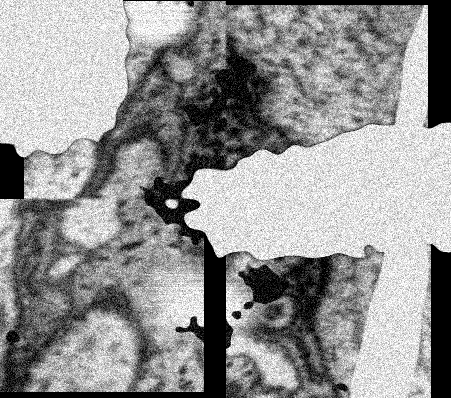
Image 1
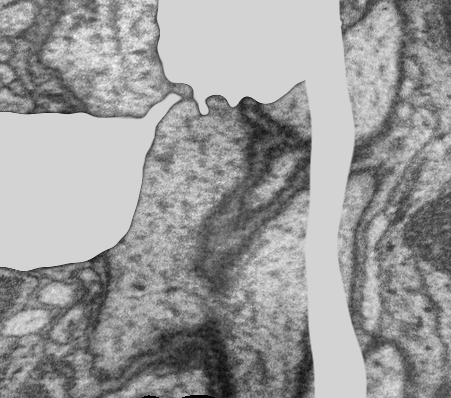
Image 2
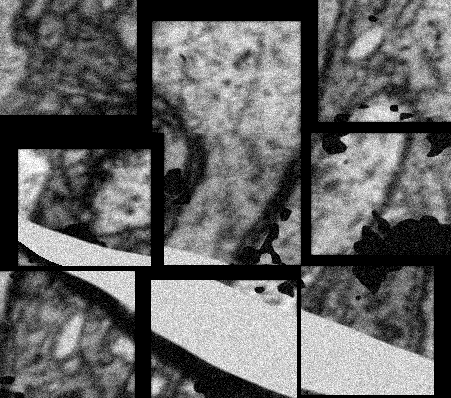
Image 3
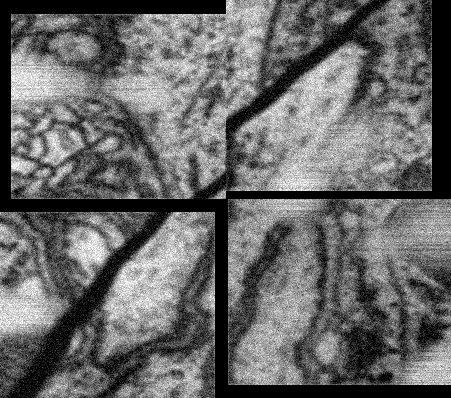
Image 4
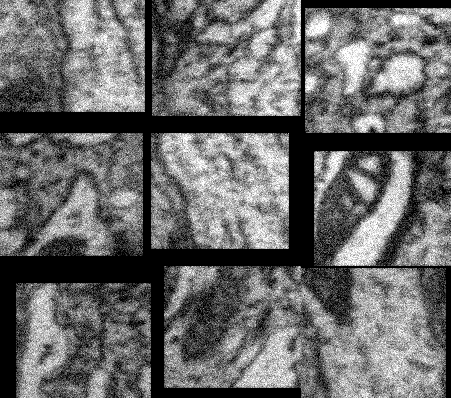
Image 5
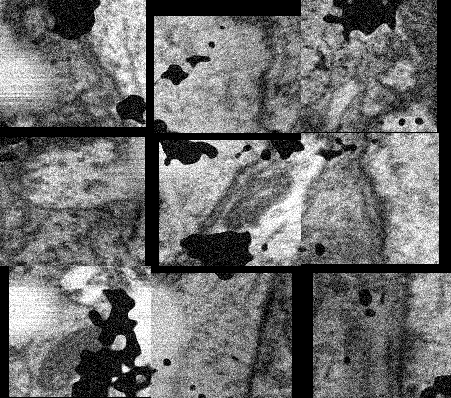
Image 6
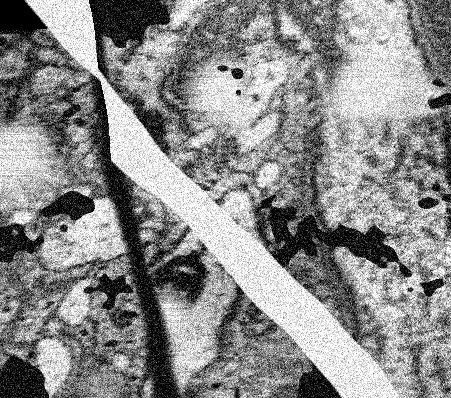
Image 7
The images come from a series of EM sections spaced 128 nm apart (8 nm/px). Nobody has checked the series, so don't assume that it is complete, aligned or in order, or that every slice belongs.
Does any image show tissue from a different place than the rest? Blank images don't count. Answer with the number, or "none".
none

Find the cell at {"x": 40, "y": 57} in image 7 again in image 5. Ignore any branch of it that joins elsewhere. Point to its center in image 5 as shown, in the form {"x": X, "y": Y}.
{"x": 237, "y": 6}

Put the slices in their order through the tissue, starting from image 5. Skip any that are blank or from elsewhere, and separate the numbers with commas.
5, 7, 6, 3, 1, 4, 2

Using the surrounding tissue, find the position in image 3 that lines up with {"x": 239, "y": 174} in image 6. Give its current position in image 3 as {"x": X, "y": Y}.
{"x": 287, "y": 164}

